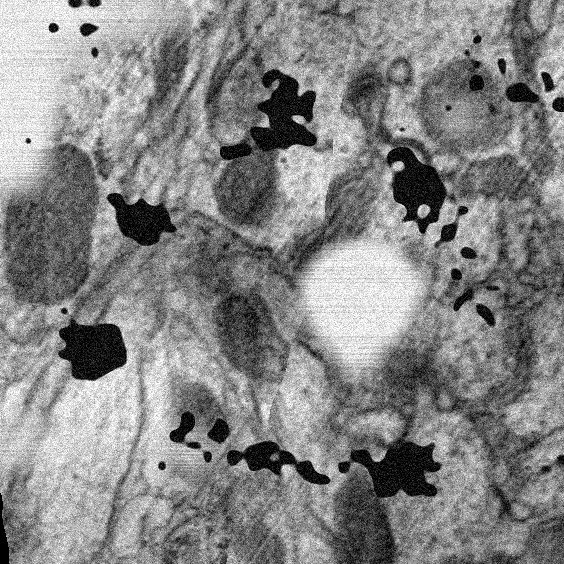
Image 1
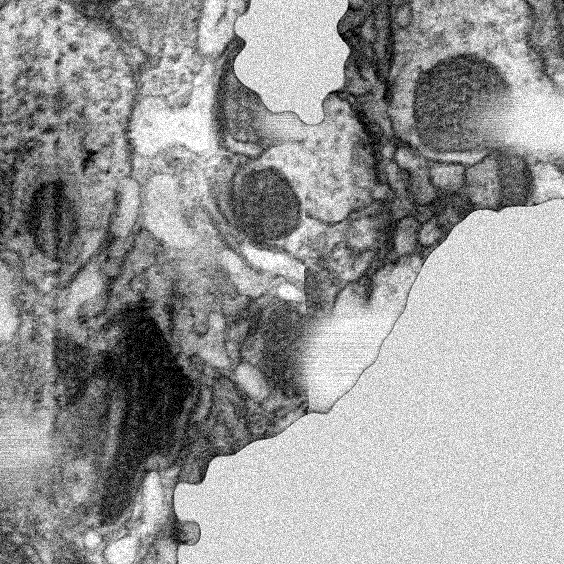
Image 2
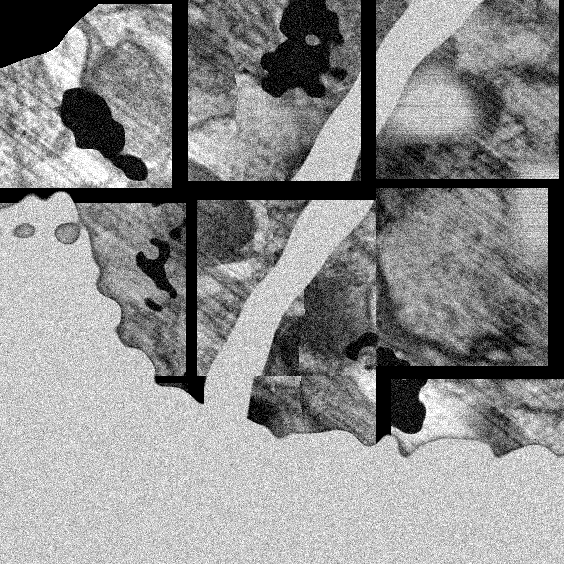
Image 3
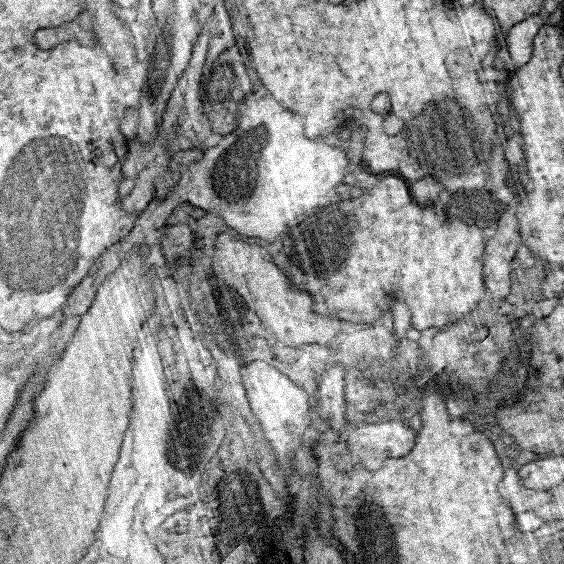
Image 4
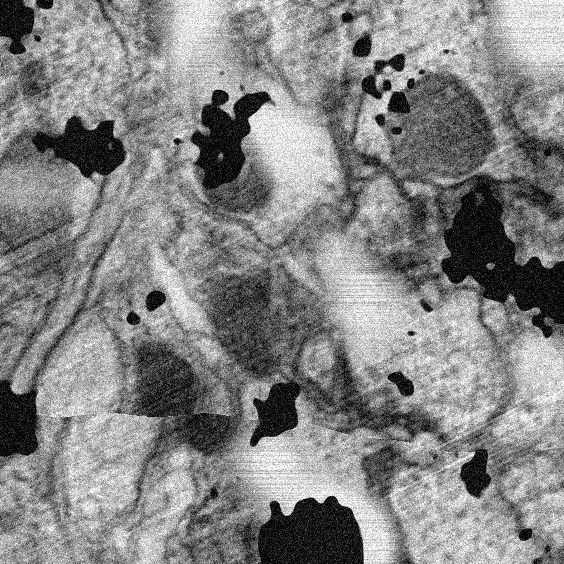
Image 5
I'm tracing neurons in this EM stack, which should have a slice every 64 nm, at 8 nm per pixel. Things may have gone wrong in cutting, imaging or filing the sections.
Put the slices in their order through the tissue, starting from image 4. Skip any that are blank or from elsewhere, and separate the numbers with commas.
4, 1, 5, 3, 2

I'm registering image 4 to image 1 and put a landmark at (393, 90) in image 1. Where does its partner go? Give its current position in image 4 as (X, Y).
(375, 121)

